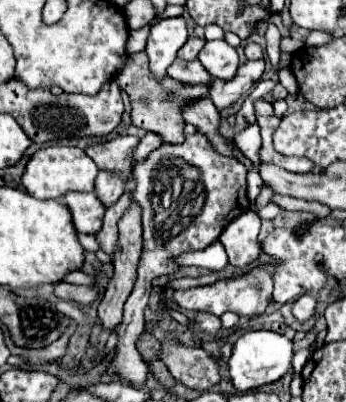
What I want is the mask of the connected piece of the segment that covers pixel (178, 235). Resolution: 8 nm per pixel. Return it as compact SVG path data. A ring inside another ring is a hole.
M202 133L188 135L180 145L162 145L150 153L150 159L134 167L136 189L132 197L142 207L144 225L144 249L138 263L138 279L134 291L124 305L124 321L118 327L118 357L112 363L112 373L142 385L146 383L148 365L142 361L136 339L144 331L144 309L148 305L152 279L162 275L174 275L180 265L172 259L186 251L200 251L212 245L228 221L238 217L242 209L248 209L246 197L246 169L236 159L226 159L210 149ZM242 191L242 205L238 193Z

